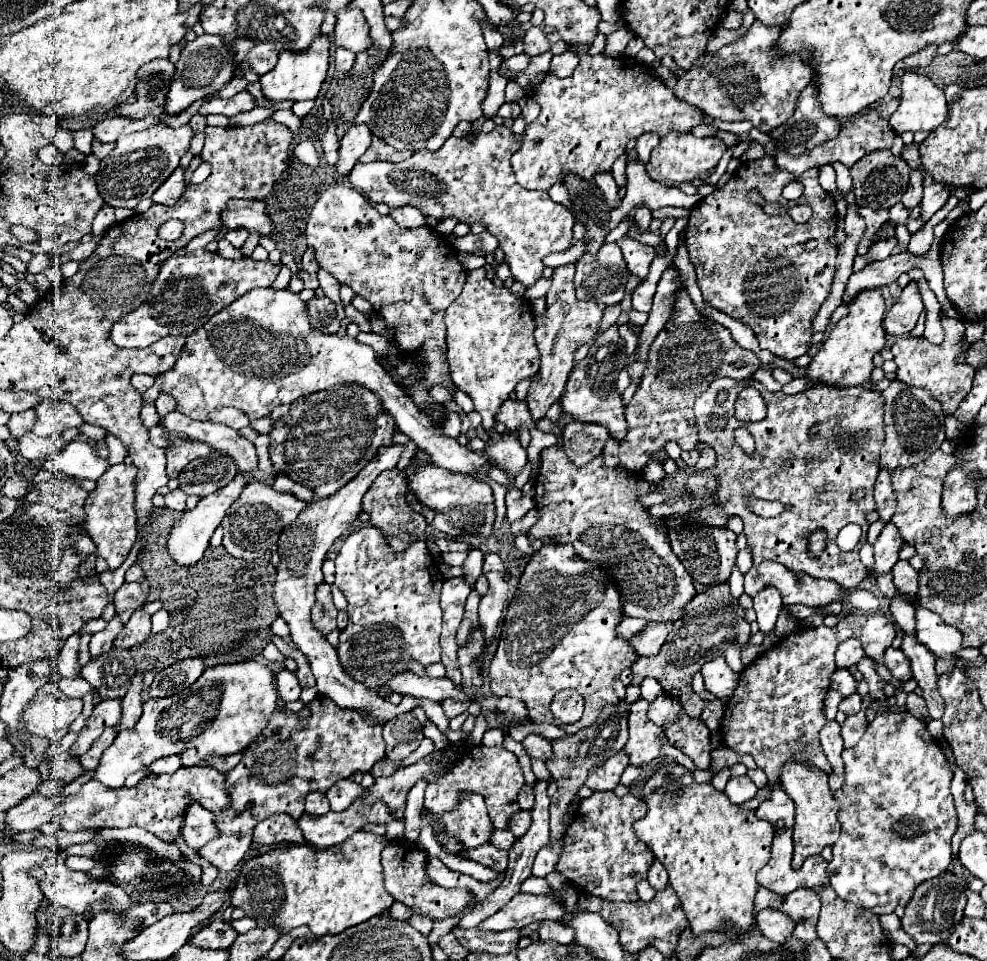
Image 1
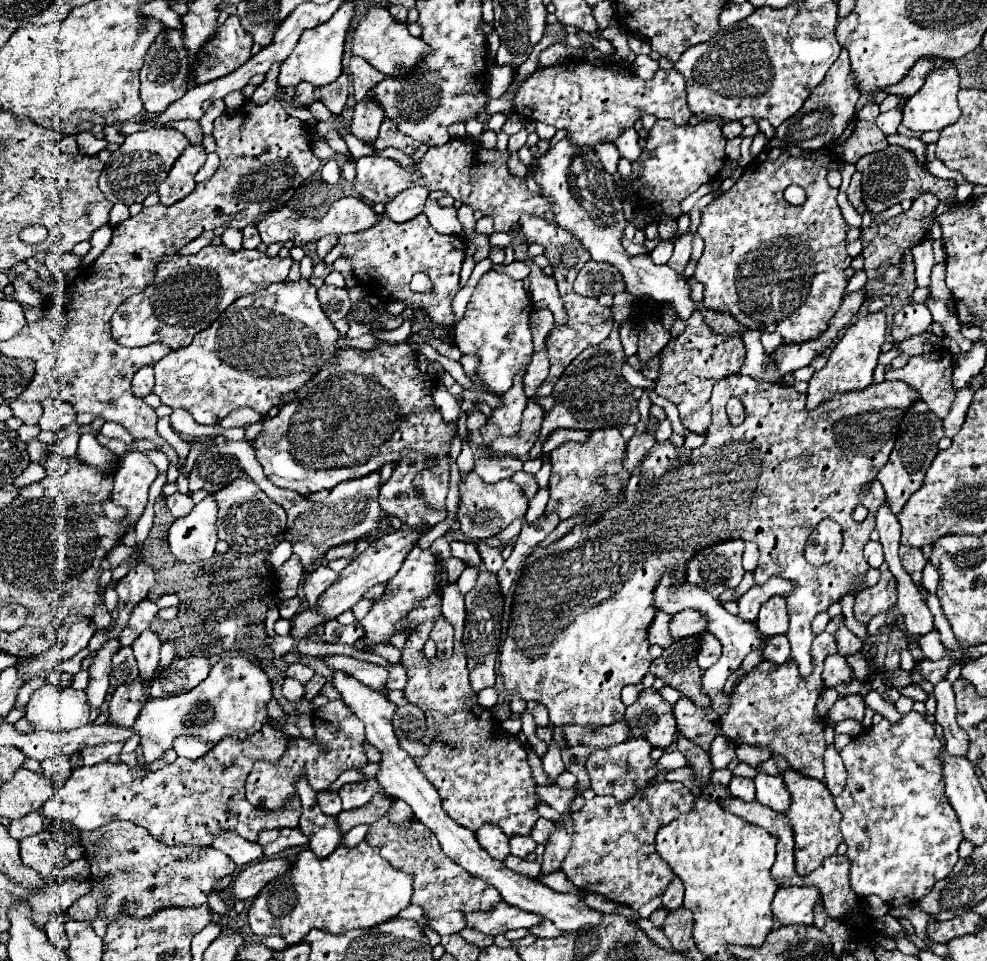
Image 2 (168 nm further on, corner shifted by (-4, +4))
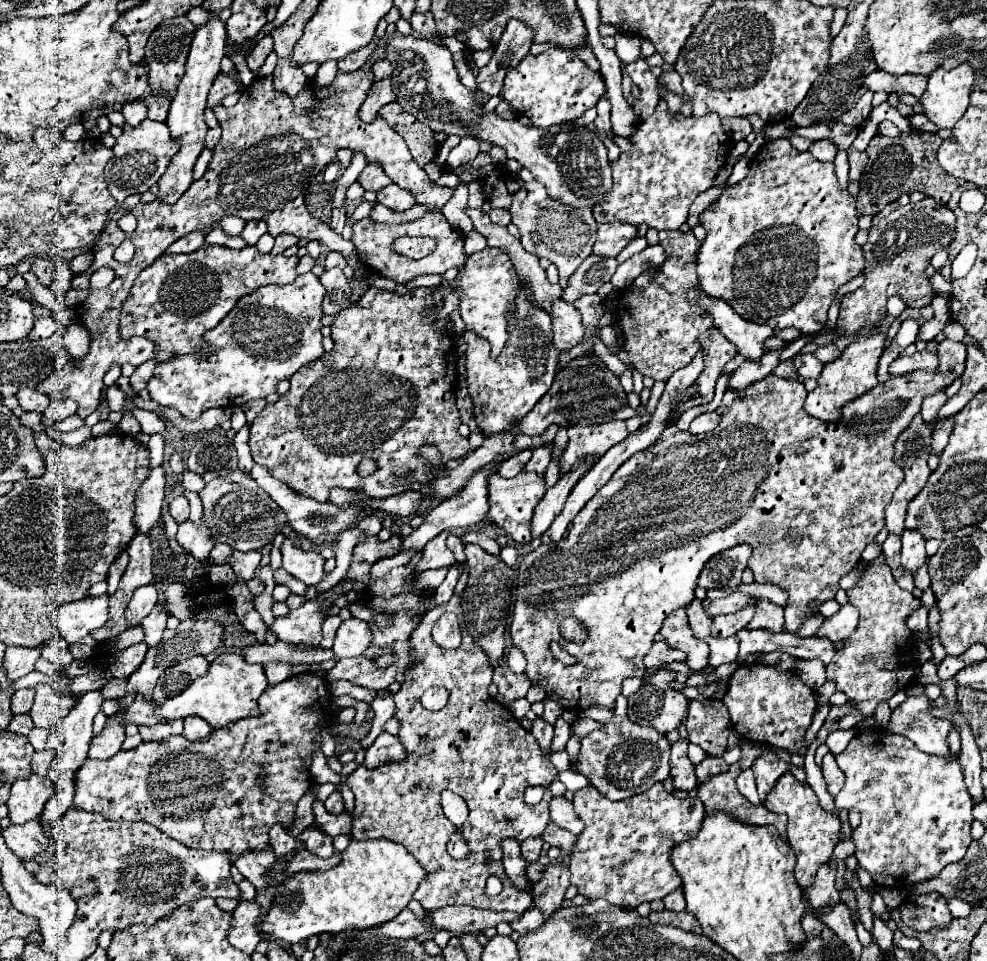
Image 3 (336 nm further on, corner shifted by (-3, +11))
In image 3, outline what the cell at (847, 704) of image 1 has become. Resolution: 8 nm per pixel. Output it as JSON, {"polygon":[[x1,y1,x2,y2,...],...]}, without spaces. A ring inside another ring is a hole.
{"polygon":[[845,704,845,706,831,706,825,724,821,726,821,730,817,732,817,740,821,744,825,744,827,734,835,732,835,730,851,730,853,726,857,726,863,720,863,716,859,714,859,710,853,704]]}

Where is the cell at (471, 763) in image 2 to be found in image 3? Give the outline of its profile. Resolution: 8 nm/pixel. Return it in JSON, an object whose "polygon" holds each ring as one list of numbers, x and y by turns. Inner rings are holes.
{"polygon":[[453,594,453,598,443,604,431,608,421,624,415,628,411,636,411,646,415,652,417,664,405,674,403,688,395,694,395,718,399,720,399,740,405,748,407,758,403,762,387,762,385,766,379,766,375,770,369,770,365,766,359,766,347,776,347,786,355,794,355,820,353,820,353,830,351,834,355,840,375,840,375,838,387,838,391,842,403,844,415,860,427,870,427,878,421,882,421,886,415,892,415,900,427,910,439,910,443,906,473,906,473,908,487,908,487,910,509,910,509,912,519,912,523,914,525,910,531,908,531,894,529,892,519,892,511,880,507,878,503,870,503,850,501,844,505,838,515,838,517,842,523,842,527,838,541,836,547,822,549,822,549,802,553,794,547,790,547,786,557,780,557,768,543,756,539,744,535,742,533,734,527,732,519,720,509,712,507,706,495,702,489,694,487,688,491,684,493,676,493,666,487,662,487,654,475,646,475,640,471,634,467,634,463,626,463,642,455,650,439,650,431,638,431,628,437,622,437,618,443,612,455,612,461,626,463,626,463,610,461,610,461,598],[431,686,445,686,451,696,449,702,443,710,439,712,429,712,421,706,419,698,421,694,431,688],[529,786,543,786,545,794,539,804,527,804,523,800,523,792],[451,790,459,794,467,806,469,806,469,818,471,818,471,828,463,828,463,836,467,838,467,844,471,848,471,856,467,860,455,860,447,852,447,840,449,836,457,830,453,822,443,814,441,810,441,792],[485,852,491,858,489,864,485,864],[489,876,499,876,503,882,503,892,499,896,485,896,485,882]]}

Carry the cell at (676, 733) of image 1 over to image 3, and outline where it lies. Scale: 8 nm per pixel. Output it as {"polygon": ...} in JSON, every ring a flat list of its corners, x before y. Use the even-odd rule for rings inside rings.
{"polygon":[[679,740,671,748,671,778,673,778,673,788,675,790,693,790,697,788,697,776,695,776,695,766,687,758,687,740]]}

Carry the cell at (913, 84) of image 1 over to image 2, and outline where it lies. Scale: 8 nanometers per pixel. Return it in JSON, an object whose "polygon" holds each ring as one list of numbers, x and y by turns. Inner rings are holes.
{"polygon":[[938,63,938,67,934,67,934,71,926,77,926,83,922,85,922,89,912,95,908,99,908,103,902,109,902,125,912,129,912,131,940,131,946,125,952,125,952,121,956,121,960,117,960,107,958,107,958,99,956,93,960,89,958,83,958,73,956,69,952,69,952,65,948,63]]}

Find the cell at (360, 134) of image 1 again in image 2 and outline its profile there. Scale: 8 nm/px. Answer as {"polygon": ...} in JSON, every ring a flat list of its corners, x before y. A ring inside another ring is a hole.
{"polygon":[[364,99,354,109,350,131,362,143,372,145,376,141,376,137,378,137,378,129,380,129,382,121,384,121,384,111,374,101]]}

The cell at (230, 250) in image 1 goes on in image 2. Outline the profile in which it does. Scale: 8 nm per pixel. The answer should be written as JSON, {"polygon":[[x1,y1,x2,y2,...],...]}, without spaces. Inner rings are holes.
{"polygon":[[226,229,220,239,222,239,222,243,224,243,226,249,236,251,236,249,242,247,242,231,240,229]]}

